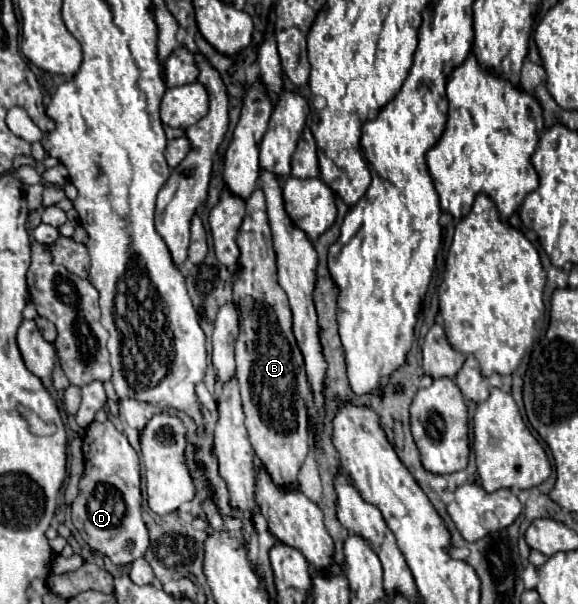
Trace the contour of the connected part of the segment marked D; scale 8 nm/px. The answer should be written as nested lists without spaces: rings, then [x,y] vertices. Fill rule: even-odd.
[[[106,420],[104,424],[92,422],[84,434],[84,462],[86,462],[86,472],[80,480],[80,494],[78,498],[72,502],[72,522],[78,528],[78,532],[82,534],[82,538],[90,544],[90,548],[94,548],[96,552],[108,556],[114,564],[118,566],[126,566],[132,564],[134,560],[142,558],[150,546],[150,538],[148,538],[148,528],[142,520],[142,492],[140,492],[140,462],[138,462],[138,454],[134,452],[134,448],[130,446],[128,438],[118,432],[114,428],[114,424],[110,420]]]

